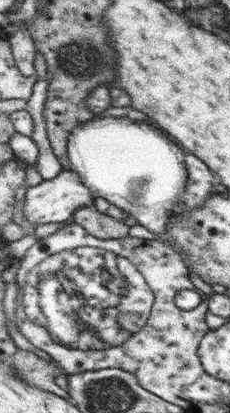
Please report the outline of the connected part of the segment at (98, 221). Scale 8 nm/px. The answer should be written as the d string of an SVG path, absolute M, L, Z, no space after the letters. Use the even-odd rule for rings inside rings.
M80 207L73 213L72 220L98 239L120 239L128 236L129 226L124 221L100 213L93 207Z

